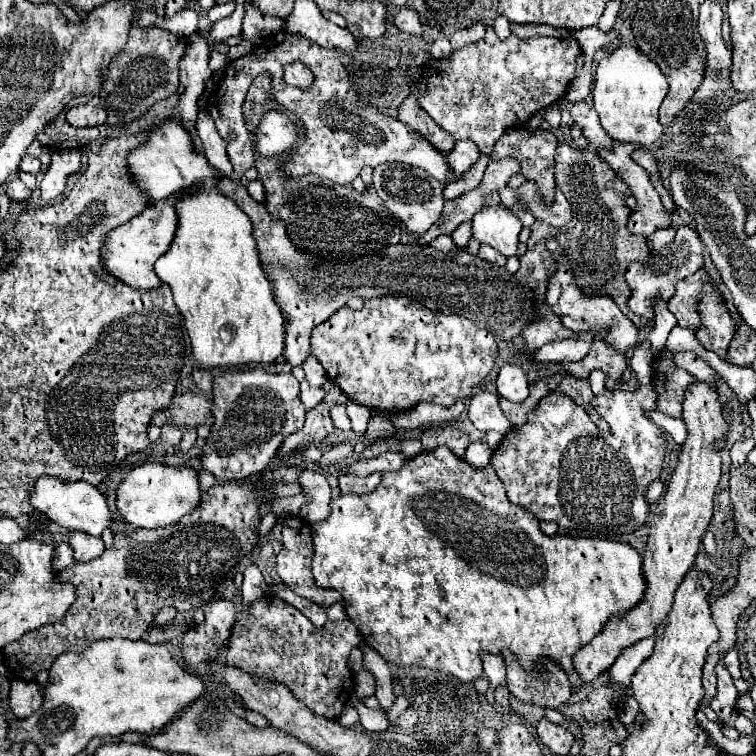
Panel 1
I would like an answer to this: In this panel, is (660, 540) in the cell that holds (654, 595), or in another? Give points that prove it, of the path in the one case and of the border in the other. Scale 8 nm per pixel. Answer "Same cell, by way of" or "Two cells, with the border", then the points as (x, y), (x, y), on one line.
Same cell, by way of (658, 573)

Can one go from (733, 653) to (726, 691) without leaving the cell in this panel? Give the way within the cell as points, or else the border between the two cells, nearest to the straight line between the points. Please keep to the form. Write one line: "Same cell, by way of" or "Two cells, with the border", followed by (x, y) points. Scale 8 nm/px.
Two cells, with the border (723, 655), (726, 670), (729, 671), (731, 677), (734, 680)

